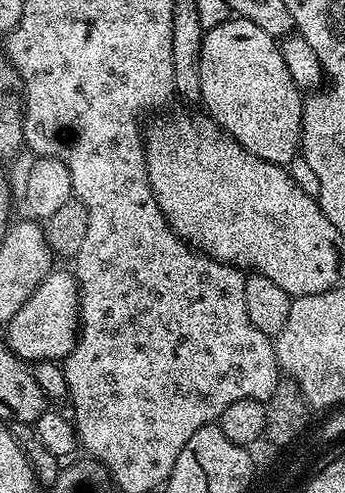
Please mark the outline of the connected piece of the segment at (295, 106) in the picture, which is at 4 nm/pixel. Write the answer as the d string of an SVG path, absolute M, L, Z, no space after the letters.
M233 16L222 27L204 34L200 52L202 105L225 133L250 155L275 165L288 166L300 153L300 132L304 114L302 90L290 79L280 54L277 38L266 35L250 19Z

